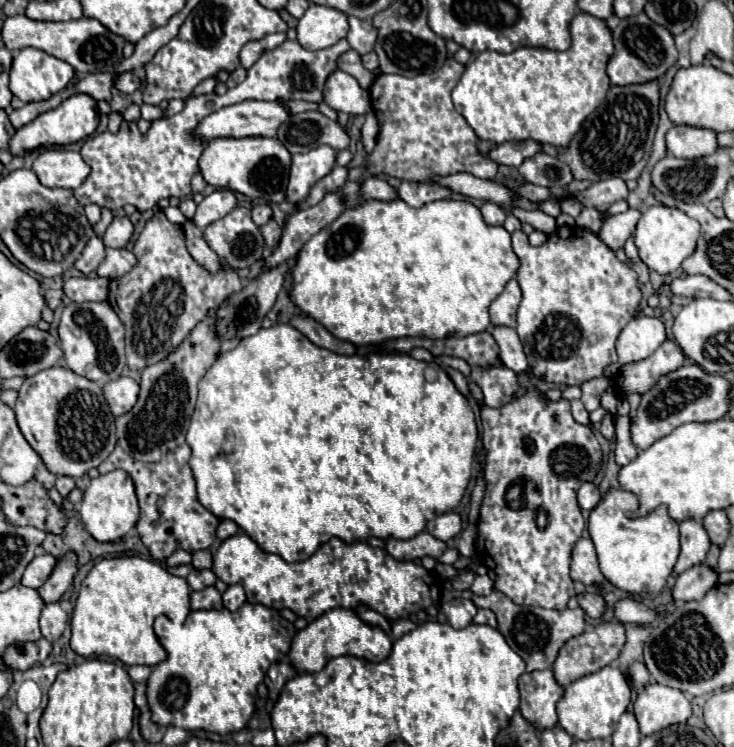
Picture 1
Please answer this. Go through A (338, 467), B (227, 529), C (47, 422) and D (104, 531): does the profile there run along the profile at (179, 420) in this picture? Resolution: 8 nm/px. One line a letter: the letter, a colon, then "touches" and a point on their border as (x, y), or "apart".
A: touches (190, 447)
B: touches (216, 531)
C: touches (116, 442)
D: touches (134, 490)

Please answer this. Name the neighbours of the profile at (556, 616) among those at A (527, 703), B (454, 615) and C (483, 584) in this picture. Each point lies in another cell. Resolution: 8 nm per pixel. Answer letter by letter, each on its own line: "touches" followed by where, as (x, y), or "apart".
A: touches (538, 670)
B: touches (473, 603)
C: touches (483, 595)

